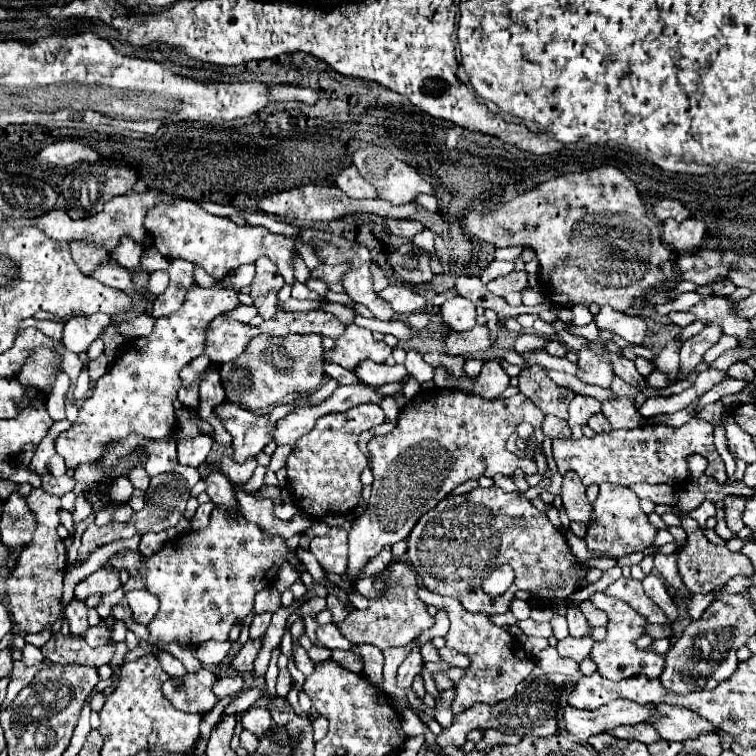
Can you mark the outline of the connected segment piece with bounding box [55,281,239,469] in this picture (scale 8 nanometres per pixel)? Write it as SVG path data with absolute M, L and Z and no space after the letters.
M221 281L213 287L193 285L187 291L181 309L159 317L149 337L127 341L113 367L97 379L91 399L79 407L77 423L55 439L55 449L65 459L65 465L75 469L81 463L91 463L103 455L105 443L119 441L133 431L151 439L169 437L177 429L173 399L181 387L179 373L191 359L203 353L203 333L209 321L239 305L237 295L239 291L227 289Z

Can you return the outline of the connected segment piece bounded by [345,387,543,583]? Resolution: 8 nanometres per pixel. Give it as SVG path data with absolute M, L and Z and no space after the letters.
M435 387L435 389L419 391L401 409L395 429L387 435L373 437L367 445L369 453L373 455L371 471L375 481L373 481L373 493L365 513L359 519L355 519L353 529L349 531L349 561L347 561L347 573L345 573L349 581L355 583L357 575L381 551L383 545L393 545L397 541L403 541L423 513L431 511L443 497L447 497L457 485L465 483L467 479L479 479L481 475L493 477L497 473L511 477L517 471L517 467L523 473L537 473L537 465L533 459L517 457L515 453L509 453L505 449L509 435L523 421L531 423L533 427L539 427L543 421L543 413L539 411L539 407L535 407L535 403L531 403L523 393L517 393L507 399L489 401L459 389Z

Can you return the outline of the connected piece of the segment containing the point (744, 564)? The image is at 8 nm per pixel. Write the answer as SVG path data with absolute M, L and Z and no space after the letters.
M685 515L681 517L681 527L689 533L687 537L687 545L679 551L679 561L677 561L677 567L679 567L679 575L683 579L683 585L691 591L691 593L713 593L713 591L719 591L725 587L725 583L735 577L735 575L747 575L747 577L753 577L755 571L753 571L753 565L749 561L749 557L745 557L741 551L729 551L727 547L719 547L719 545L713 545L703 533L697 533L699 529L695 529L695 521Z

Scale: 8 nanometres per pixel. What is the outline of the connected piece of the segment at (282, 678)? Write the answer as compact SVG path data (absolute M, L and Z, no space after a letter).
M283 669L277 677L277 695L285 697L289 693L289 689L291 689L291 673L287 669Z

